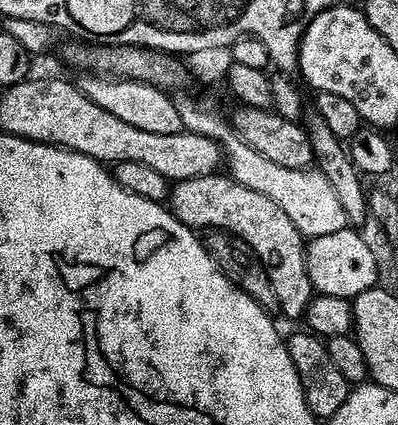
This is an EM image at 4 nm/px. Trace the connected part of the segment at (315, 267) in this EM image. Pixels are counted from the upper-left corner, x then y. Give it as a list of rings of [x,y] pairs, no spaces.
[[[346,227],[329,235],[317,235],[306,242],[307,274],[315,293],[354,299],[361,291],[376,288],[379,261],[371,245],[354,228]]]

